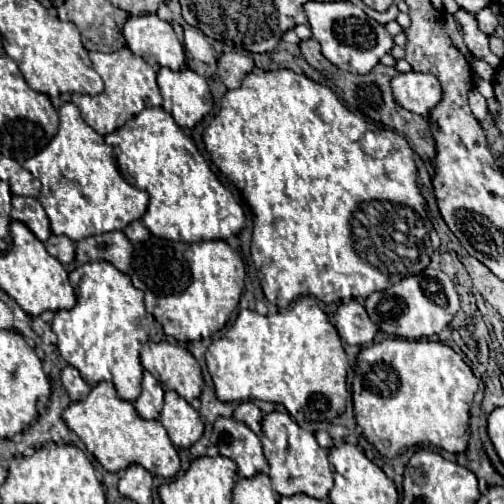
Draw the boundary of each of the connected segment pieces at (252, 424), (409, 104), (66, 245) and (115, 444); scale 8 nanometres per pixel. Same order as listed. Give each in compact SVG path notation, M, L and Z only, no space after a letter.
M242 402L234 410L234 418L244 422L248 428L252 428L256 434L260 434L260 424L262 424L262 412L254 402Z
M398 74L392 78L392 92L402 108L420 116L428 116L442 100L442 86L434 74Z
M50 234L50 238L44 242L46 250L62 264L62 266L70 266L74 262L74 250L76 250L76 244L68 238L68 236L56 236L56 234Z
M98 382L86 400L72 402L62 416L68 428L80 436L88 452L92 452L108 472L120 472L130 464L140 464L156 476L172 478L180 470L178 452L172 446L164 426L158 420L140 418L132 402L116 396L110 382Z

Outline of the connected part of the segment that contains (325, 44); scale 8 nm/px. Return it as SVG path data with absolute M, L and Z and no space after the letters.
M308 2L304 6L306 18L310 22L312 36L320 42L322 54L340 70L354 72L354 74L368 74L384 54L388 54L394 46L392 36L386 32L382 24L376 20L372 22L364 10L350 2Z

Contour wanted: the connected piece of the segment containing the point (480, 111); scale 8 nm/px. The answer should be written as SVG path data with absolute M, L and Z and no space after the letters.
M472 88L470 94L468 94L468 100L470 100L470 108L472 108L472 114L478 118L478 120L484 120L488 116L488 106L486 106L486 98L476 90Z

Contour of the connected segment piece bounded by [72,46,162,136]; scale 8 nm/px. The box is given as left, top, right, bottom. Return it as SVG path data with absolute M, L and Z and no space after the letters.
M124 46L116 52L110 52L110 54L90 52L90 60L92 60L94 70L104 80L104 92L96 94L96 96L72 94L72 102L78 106L84 122L90 128L94 128L98 134L106 136L106 134L114 132L116 128L120 128L124 122L128 122L132 116L140 114L144 108L162 104L162 96L160 96L160 90L156 84L156 70L146 60L132 54L128 46Z

